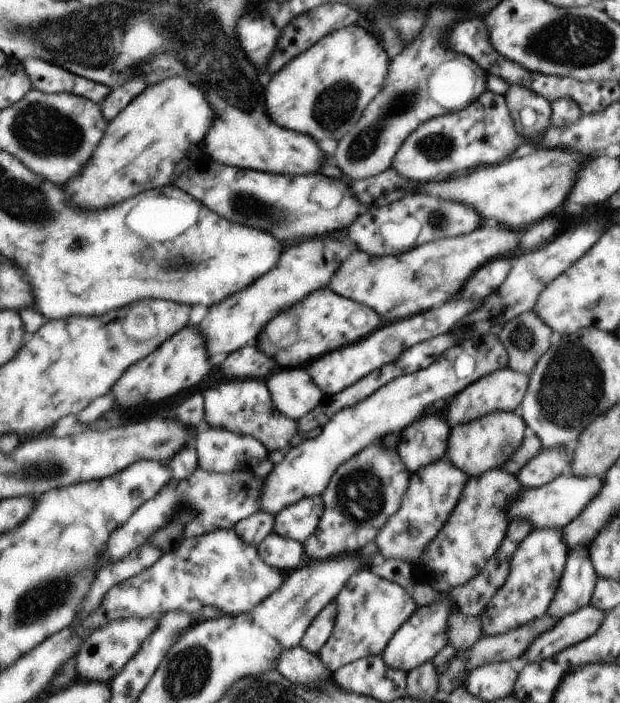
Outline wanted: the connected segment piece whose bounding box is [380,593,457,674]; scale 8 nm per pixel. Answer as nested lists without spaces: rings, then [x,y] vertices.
[[[449,593],[442,594],[439,601],[427,607],[416,608],[411,613],[409,620],[394,633],[394,636],[389,640],[389,644],[382,650],[380,654],[382,661],[388,667],[405,674],[419,665],[430,662],[433,656],[447,644],[446,620],[453,609],[457,610]]]

